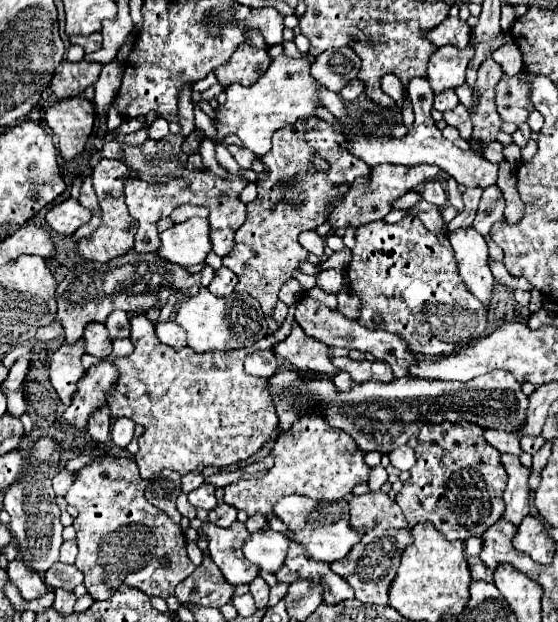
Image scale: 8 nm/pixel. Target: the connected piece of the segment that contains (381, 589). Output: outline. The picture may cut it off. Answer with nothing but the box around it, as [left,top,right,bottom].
[331,491,413,605]

